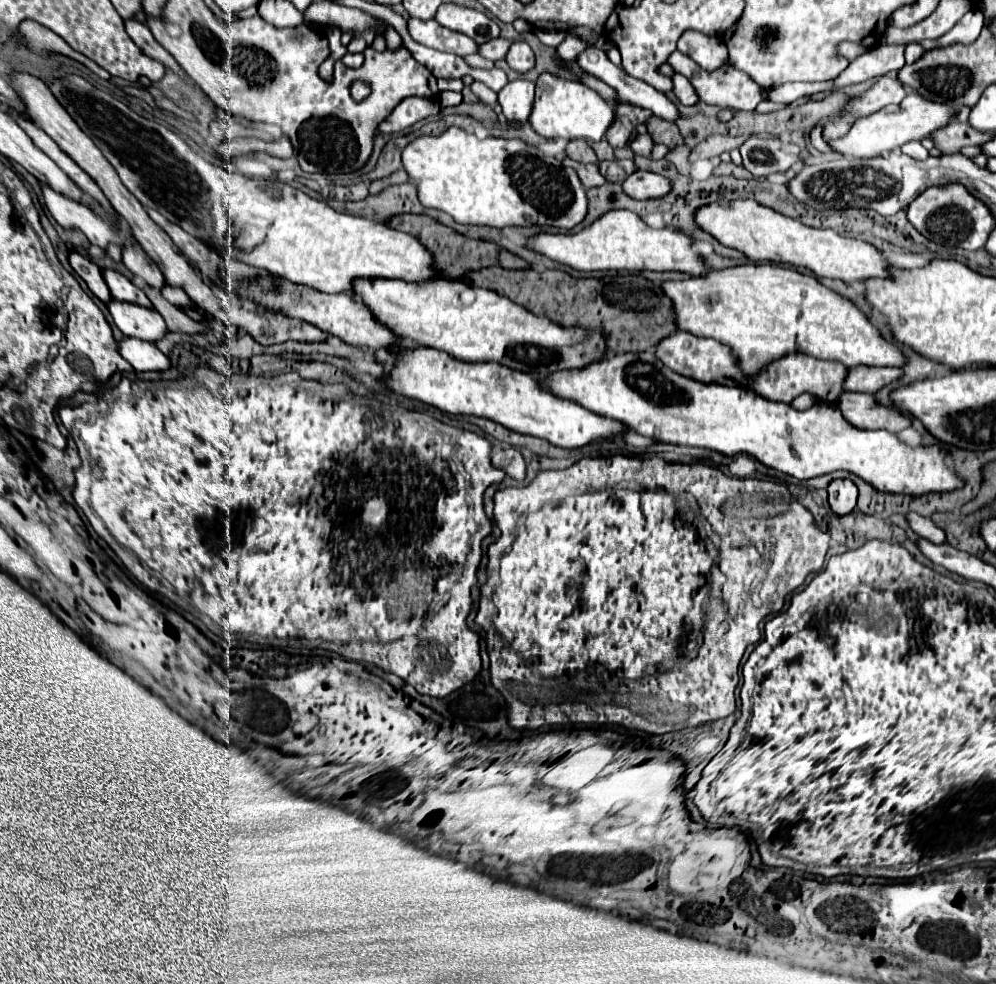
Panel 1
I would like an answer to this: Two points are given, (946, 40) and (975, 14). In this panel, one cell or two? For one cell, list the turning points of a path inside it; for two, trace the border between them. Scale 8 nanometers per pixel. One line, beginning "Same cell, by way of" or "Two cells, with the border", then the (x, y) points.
Same cell, by way of (965, 32)

